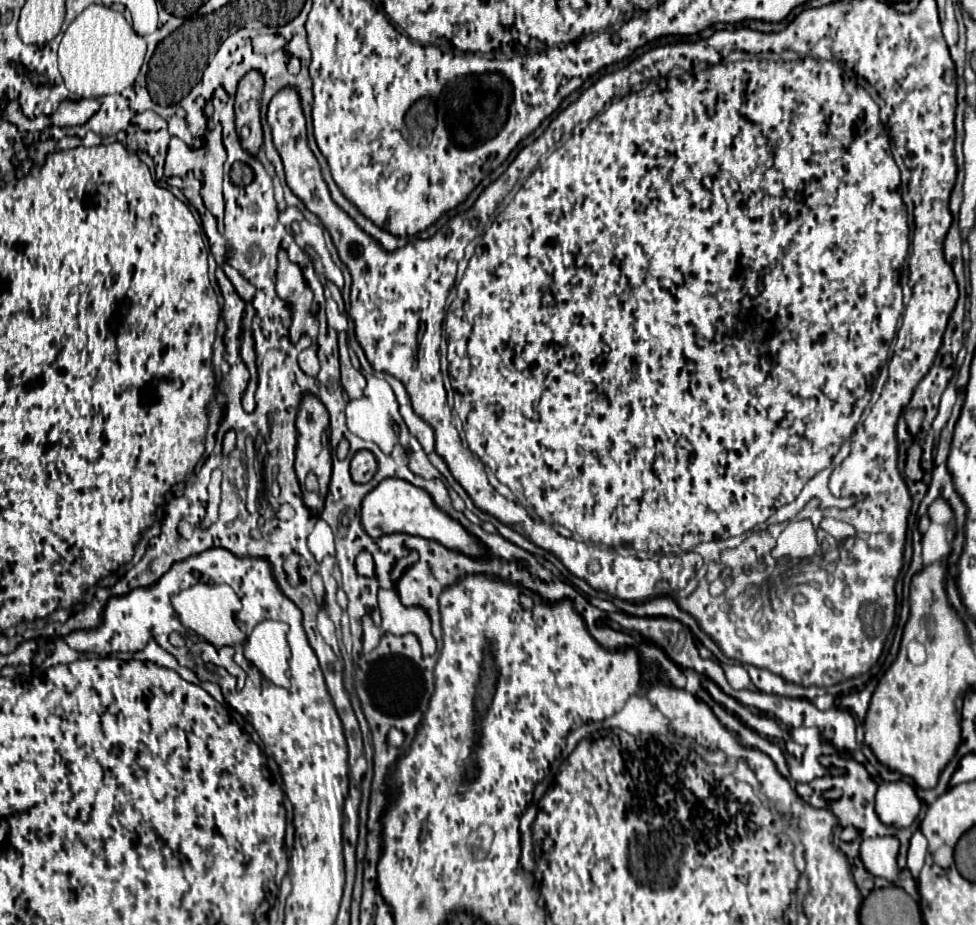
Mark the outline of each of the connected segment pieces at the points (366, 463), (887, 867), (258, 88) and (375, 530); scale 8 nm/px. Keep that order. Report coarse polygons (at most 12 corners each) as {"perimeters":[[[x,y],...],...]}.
{"perimeters":[[[366,449],[350,461],[356,483],[368,483],[378,471],[378,461]],[[864,839],[862,863],[872,875],[894,883],[900,841]],[[248,71],[236,93],[236,131],[252,155],[262,145],[264,77]],[[384,479],[362,501],[370,537],[410,533],[480,557],[484,547],[432,497]]]}

